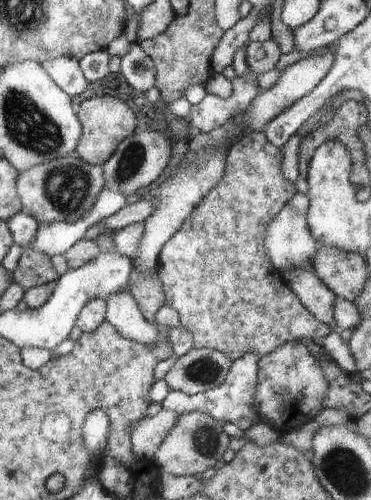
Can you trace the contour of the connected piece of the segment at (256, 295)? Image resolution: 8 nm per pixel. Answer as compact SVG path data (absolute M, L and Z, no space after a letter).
M252 132L238 139L235 144L232 144L227 151L225 157L224 175L210 193L194 208L192 214L186 219L182 228L170 239L164 247L161 248L157 261L156 273L161 282L162 292L165 296L165 305L168 305L172 310L180 313L180 322L193 338L194 348L215 349L224 352L232 361L237 360L240 356L247 353L257 353L259 356L266 355L268 352L274 351L283 343L297 342L299 339L308 339L312 342L320 342L323 337L326 337L332 328L325 326L319 322L310 312L302 305L302 302L296 297L296 294L287 285L282 274L276 271L272 265L270 256L265 248L265 237L269 223L282 211L282 208L292 200L297 190L295 187L285 180L282 175L281 163L283 157L281 151L272 145L265 136L265 132Z

